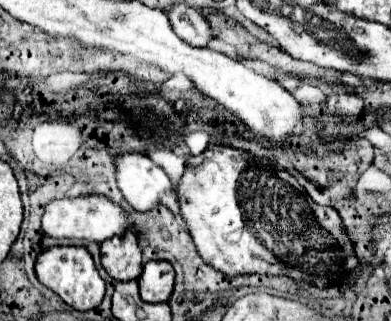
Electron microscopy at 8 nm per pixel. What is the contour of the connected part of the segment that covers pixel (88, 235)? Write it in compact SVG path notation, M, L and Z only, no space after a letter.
M90 194L90 196L78 196L78 198L60 198L52 200L46 206L46 212L42 216L42 230L56 240L90 240L90 242L104 242L112 236L124 234L124 230L134 228L128 216L120 206L110 202L106 196Z

